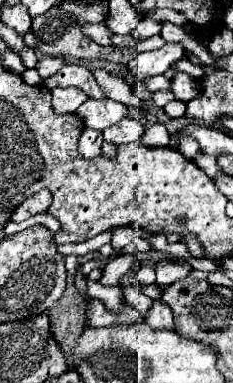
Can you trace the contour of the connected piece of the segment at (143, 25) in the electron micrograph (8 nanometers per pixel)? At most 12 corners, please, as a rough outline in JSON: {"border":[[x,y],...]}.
{"border":[[141,19],[135,31],[135,39],[149,39],[157,35],[159,23],[153,19]]}

